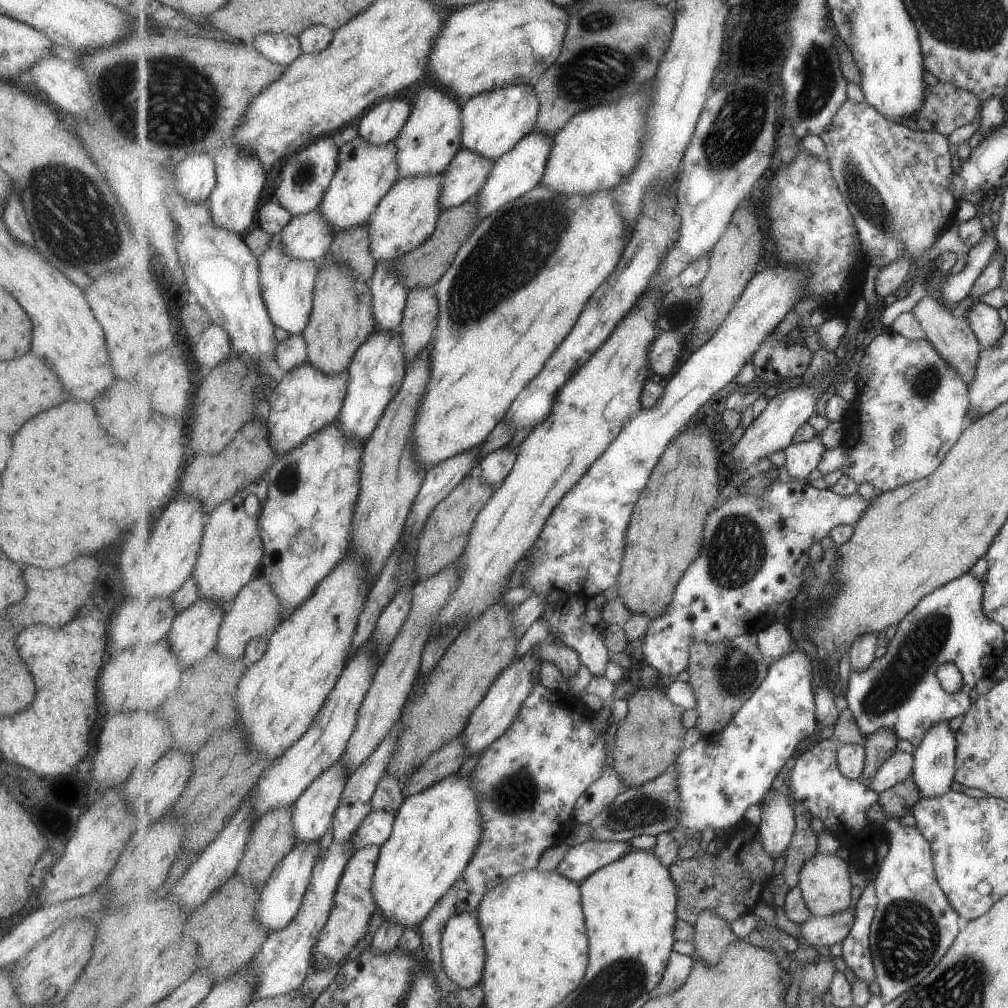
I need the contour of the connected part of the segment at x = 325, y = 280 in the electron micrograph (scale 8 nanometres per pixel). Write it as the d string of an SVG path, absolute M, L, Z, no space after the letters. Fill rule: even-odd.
M322 261L314 293L315 308L303 332L312 365L330 375L348 370L357 350L376 332L373 299L368 279L357 280L347 265Z

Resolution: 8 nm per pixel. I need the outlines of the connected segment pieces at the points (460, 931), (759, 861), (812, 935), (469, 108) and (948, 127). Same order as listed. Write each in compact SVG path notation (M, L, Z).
M477 911L456 914L448 922L441 942L441 958L443 958L445 974L449 974L449 978L453 980L453 985L455 985L456 989L469 989L481 983L485 973L487 952Z
M743 823L742 827L730 835L731 841L721 849L721 852L713 856L711 854L703 855L699 858L690 858L681 860L670 867L672 880L677 886L677 918L689 922L695 926L700 915L705 910L715 910L723 920L734 922L741 916L752 913L756 905L761 902L761 894L765 886L771 881L775 860L771 854L765 852L763 840L761 840L760 826L757 824Z
M855 907L845 913L819 917L812 915L807 922L801 924L801 938L814 946L828 946L842 943L851 932L855 923Z
M520 84L479 94L464 101L462 105L461 146L465 150L473 150L495 161L513 150L523 138L536 129L541 110L540 98L534 85L530 84Z
M940 81L935 86L925 84L925 102L912 119L921 131L940 133L945 137L958 127L976 121L981 104L971 90Z

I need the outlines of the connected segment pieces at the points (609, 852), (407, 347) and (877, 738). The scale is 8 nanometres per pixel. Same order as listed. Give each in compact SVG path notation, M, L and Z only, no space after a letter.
M590 839L570 847L570 851L558 864L557 872L573 882L581 883L597 870L627 856L629 852L633 852L633 847L628 841L599 842Z
M420 286L409 291L400 332L406 362L410 365L433 341L438 327L440 304L435 288Z
M877 730L877 733L869 736L867 744L864 745L866 749L866 766L864 769L865 780L873 778L877 774L877 770L885 765L889 758L897 751L897 744L899 744L897 734L893 730Z

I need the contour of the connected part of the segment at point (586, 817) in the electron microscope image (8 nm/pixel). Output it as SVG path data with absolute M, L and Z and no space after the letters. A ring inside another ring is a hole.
M619 774L604 775L577 799L573 814L578 824L590 823L627 790Z

